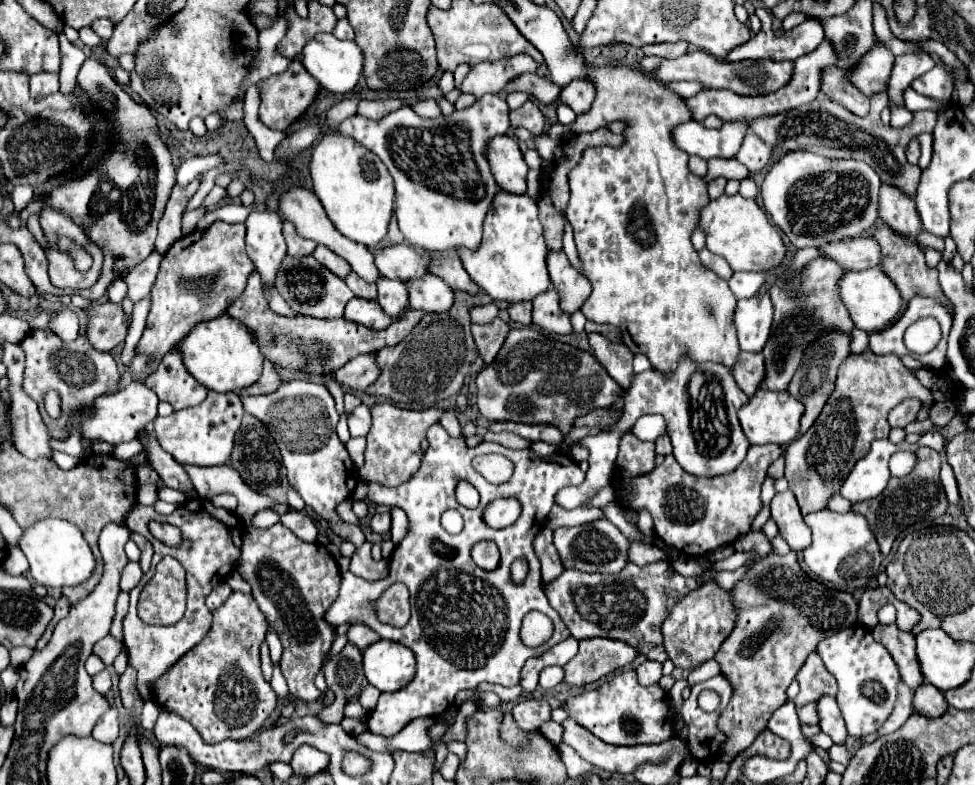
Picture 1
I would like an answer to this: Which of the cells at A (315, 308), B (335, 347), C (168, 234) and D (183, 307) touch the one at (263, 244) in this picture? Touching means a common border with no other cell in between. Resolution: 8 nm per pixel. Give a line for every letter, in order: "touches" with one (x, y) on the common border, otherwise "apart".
A: touches (277, 269)
B: touches (259, 275)
C: apart
D: touches (246, 250)

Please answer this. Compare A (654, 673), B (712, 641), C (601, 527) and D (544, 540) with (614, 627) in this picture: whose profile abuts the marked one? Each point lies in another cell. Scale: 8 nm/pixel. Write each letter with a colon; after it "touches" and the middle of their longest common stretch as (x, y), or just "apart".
A: touches (654, 660)
B: touches (678, 602)
C: touches (595, 572)
D: touches (555, 577)

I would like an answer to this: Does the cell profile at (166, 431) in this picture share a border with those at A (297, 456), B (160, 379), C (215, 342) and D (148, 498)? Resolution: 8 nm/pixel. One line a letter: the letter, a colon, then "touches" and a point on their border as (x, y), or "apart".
A: touches (242, 404)
B: touches (193, 406)
C: touches (223, 392)
D: apart

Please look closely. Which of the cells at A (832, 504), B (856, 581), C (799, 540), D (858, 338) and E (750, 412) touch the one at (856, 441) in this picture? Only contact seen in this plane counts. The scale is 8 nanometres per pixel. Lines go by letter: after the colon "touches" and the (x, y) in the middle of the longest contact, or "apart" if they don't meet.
A: touches (828, 498)
B: touches (814, 511)
C: touches (796, 501)
D: touches (859, 352)
E: touches (791, 441)

